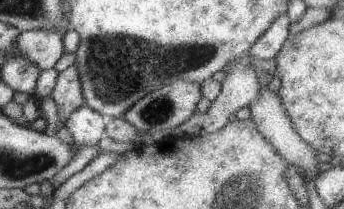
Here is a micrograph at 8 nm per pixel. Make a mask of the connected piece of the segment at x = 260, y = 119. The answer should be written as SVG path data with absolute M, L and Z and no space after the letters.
M251 56L251 63L253 64L254 72L256 74L256 79L258 84L260 84L260 92L258 92L258 100L254 100L252 104L248 107L250 109L251 120L256 126L256 130L264 136L264 139L274 146L278 155L287 163L292 164L294 168L298 171L300 176L304 177L306 174L312 174L316 177L316 166L319 162L314 160L315 151L312 150L312 146L308 146L306 142L302 141L302 138L298 138L296 132L292 130L290 121L280 104L280 98L274 92L268 90L268 83L273 78L275 73L274 59L264 61L260 59L254 59Z

